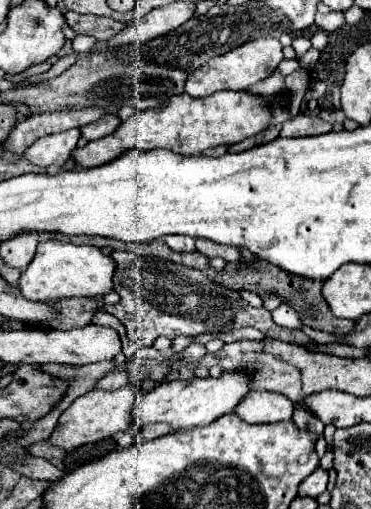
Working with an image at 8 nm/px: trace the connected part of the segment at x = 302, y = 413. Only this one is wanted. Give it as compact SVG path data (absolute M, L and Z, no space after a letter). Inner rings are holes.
M296 404L294 406L294 416L292 416L294 424L300 428L300 430L308 430L308 432L314 432L314 434L322 434L324 430L324 424L322 420L318 420L318 416L314 416L314 412L310 412L306 406L302 404Z

